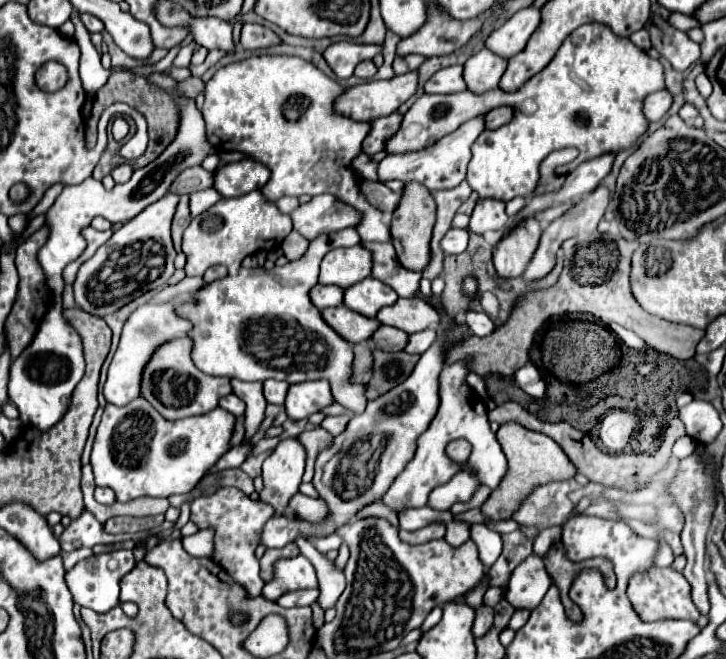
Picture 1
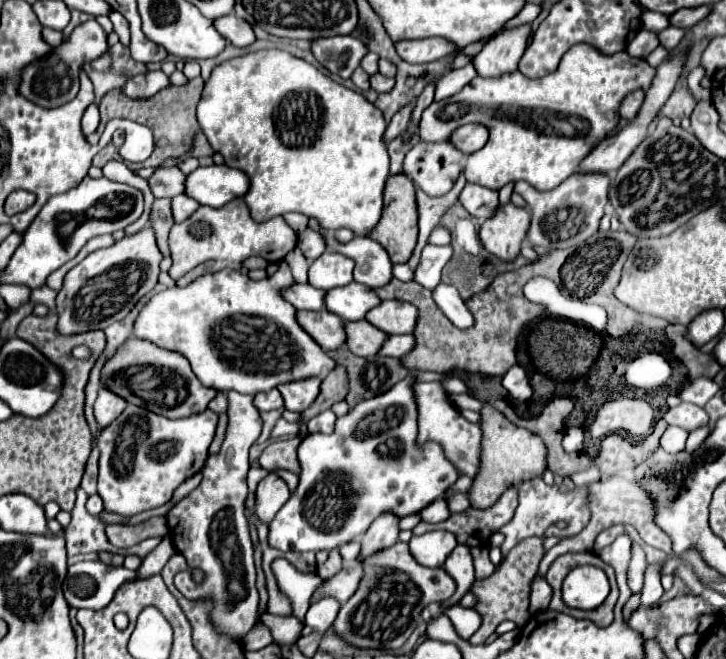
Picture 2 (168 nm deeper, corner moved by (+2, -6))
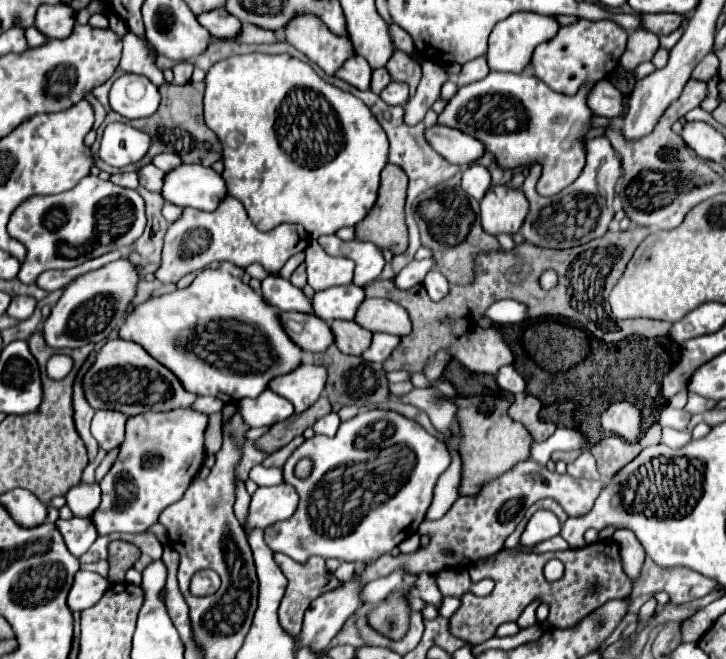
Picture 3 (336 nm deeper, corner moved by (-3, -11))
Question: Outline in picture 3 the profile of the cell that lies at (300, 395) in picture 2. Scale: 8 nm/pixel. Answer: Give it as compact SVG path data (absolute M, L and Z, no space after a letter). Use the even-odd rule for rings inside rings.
M301 364L301 368L293 370L289 376L279 376L277 380L271 380L269 388L279 396L287 398L295 406L295 412L301 414L317 402L323 392L325 380L327 372L323 366Z

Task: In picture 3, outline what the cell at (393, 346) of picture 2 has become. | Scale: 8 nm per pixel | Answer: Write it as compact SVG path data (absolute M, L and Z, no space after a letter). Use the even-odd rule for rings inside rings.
M375 334L371 348L369 352L363 352L363 358L369 362L385 362L393 354L393 350L399 346L399 342L401 338L393 334Z

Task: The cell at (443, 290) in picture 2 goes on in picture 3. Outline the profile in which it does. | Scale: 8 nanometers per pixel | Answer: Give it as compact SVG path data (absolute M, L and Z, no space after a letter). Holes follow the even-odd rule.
M429 272L429 278L425 278L425 290L431 300L443 300L445 294L449 294L449 280L439 272Z

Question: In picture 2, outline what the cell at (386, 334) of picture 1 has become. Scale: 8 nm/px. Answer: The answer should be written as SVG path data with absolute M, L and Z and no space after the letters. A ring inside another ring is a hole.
M344 321L346 347L360 357L376 355L382 343L386 341L386 333L372 327L366 321Z

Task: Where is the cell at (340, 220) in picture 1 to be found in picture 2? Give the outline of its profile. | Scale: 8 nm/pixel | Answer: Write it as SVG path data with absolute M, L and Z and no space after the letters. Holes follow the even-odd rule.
M310 227L304 233L298 235L298 247L300 247L300 251L304 253L304 257L308 261L318 259L326 251L326 243L324 243L322 235L316 233L316 231L312 231Z

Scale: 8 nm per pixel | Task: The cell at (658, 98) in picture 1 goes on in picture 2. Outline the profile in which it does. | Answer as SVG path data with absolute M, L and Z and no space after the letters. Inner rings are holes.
M630 91L626 95L626 99L624 99L624 103L620 103L620 117L628 119L628 121L634 119L638 109L640 109L640 105L642 105L642 101L644 101L644 93L642 91Z

